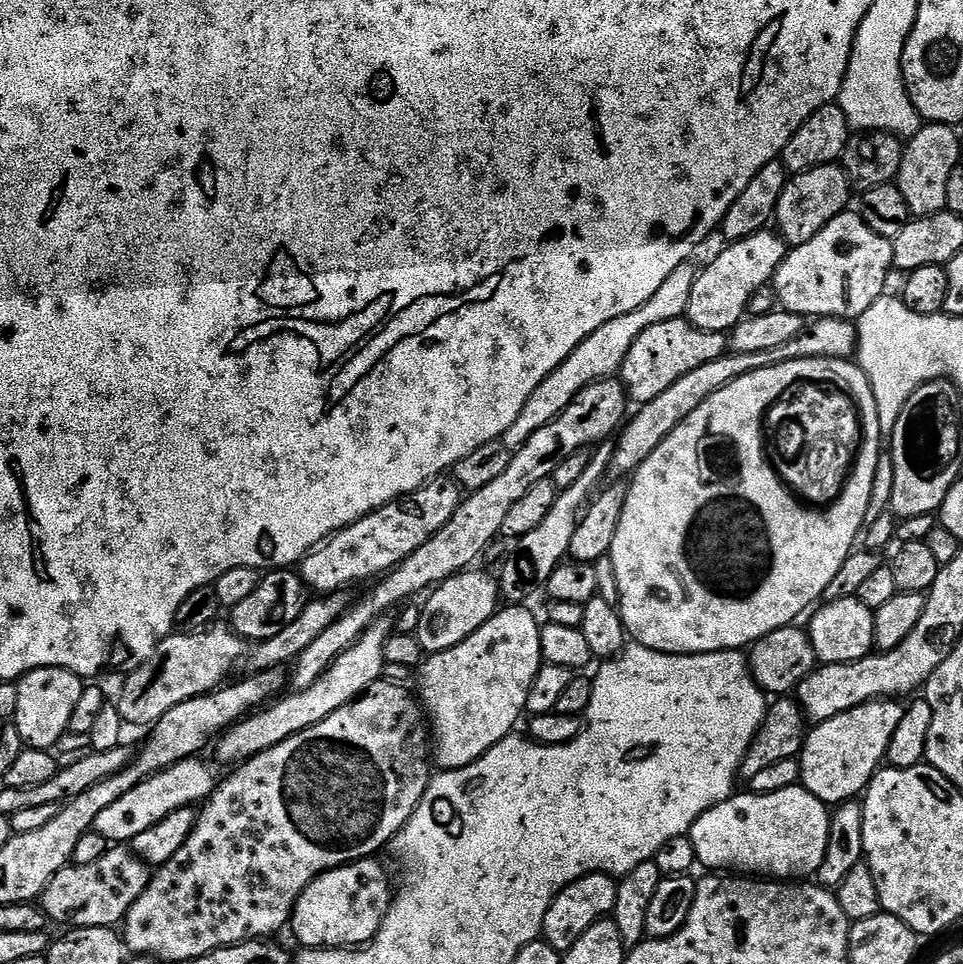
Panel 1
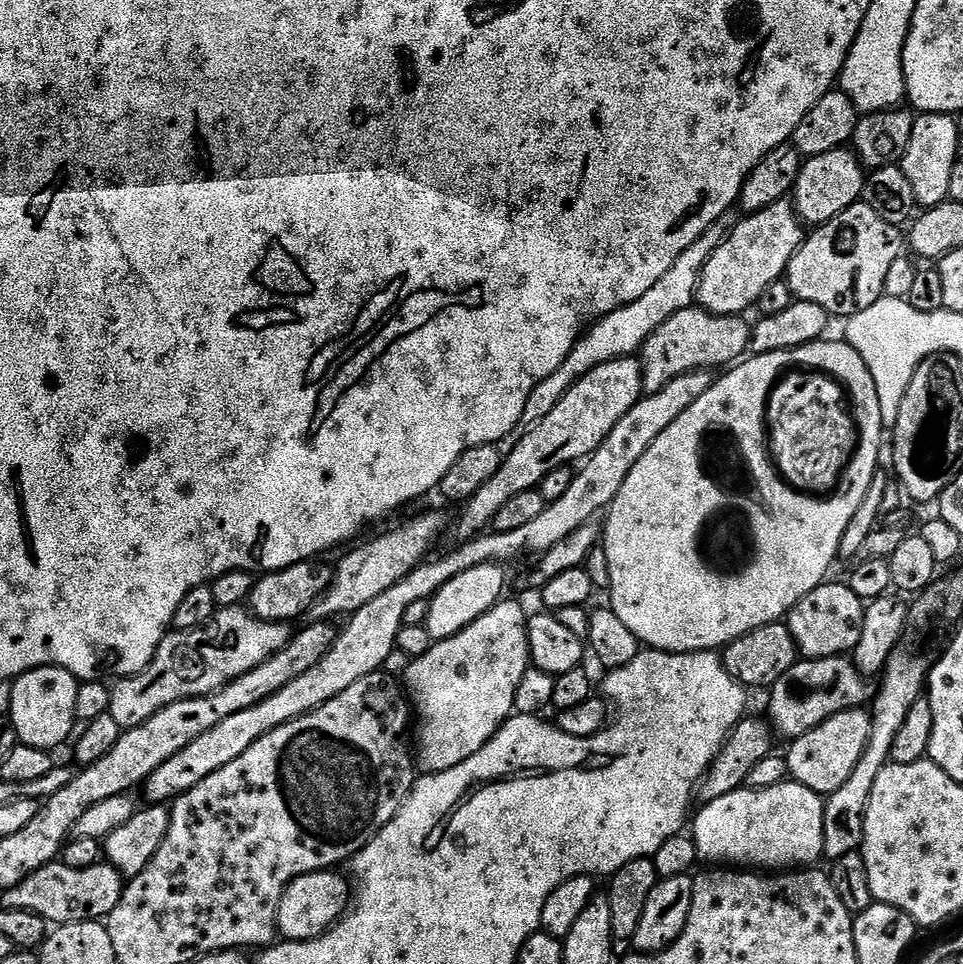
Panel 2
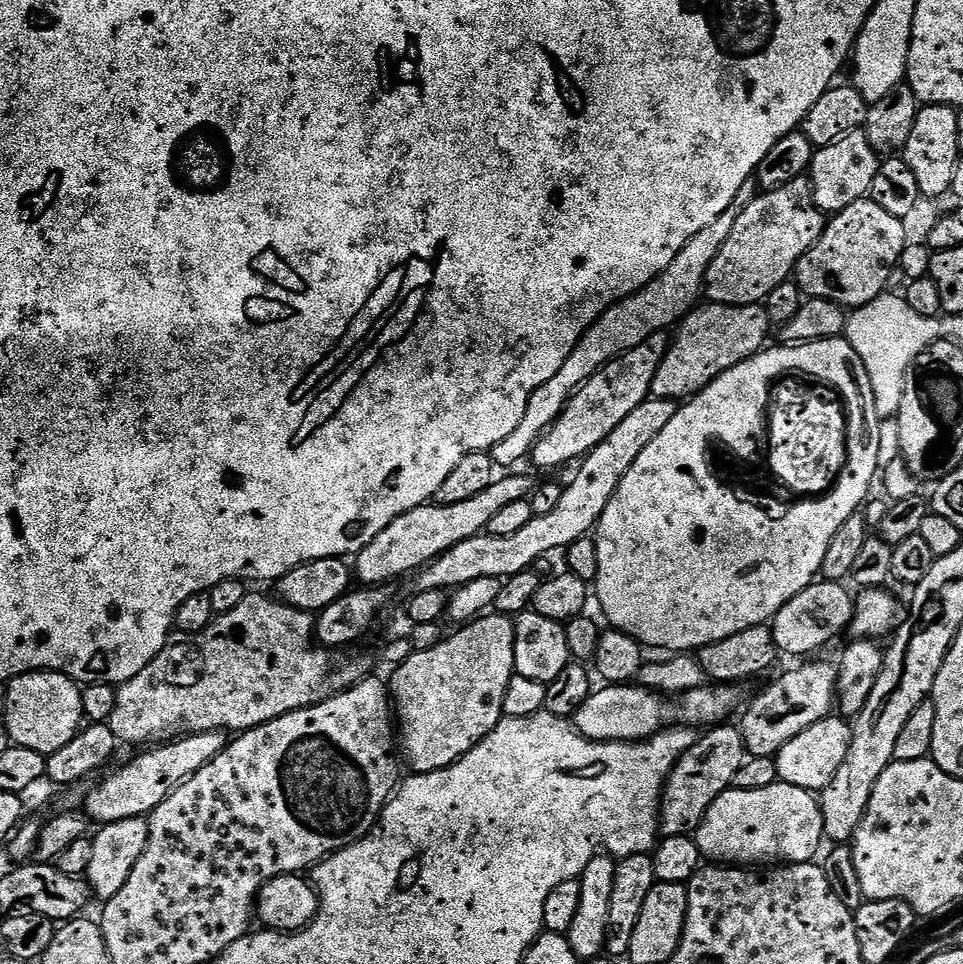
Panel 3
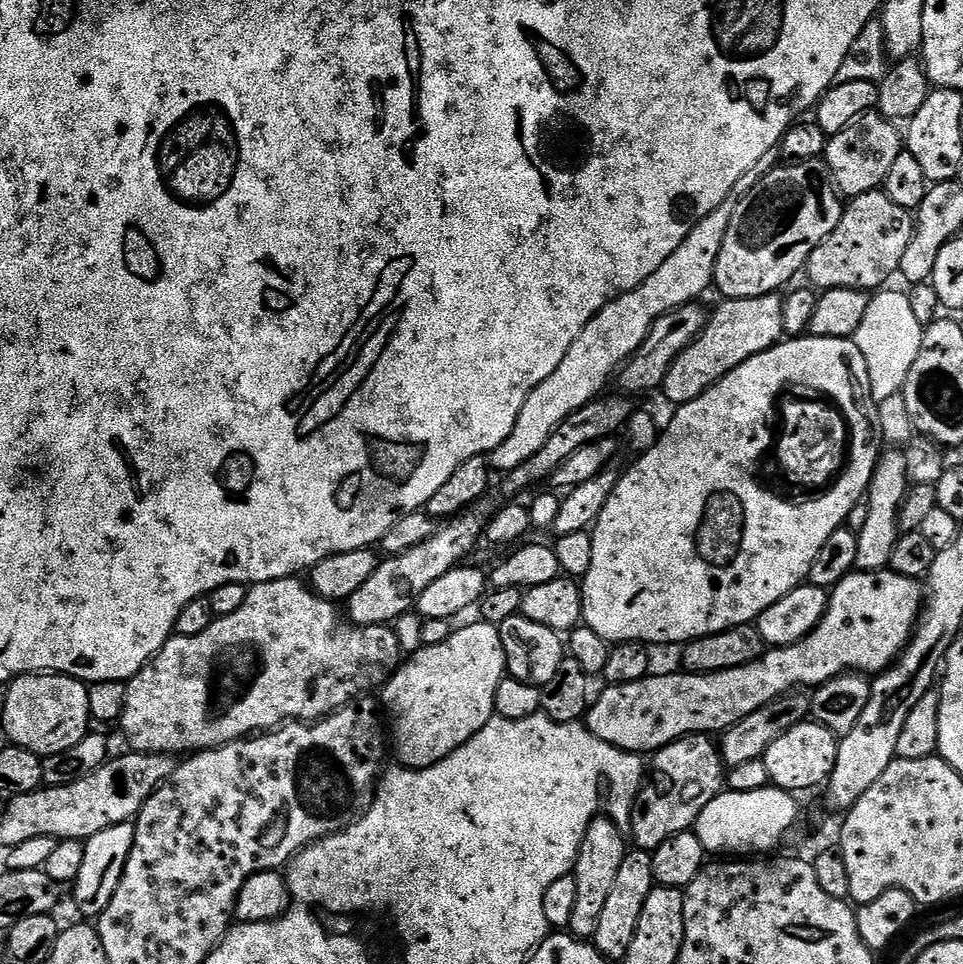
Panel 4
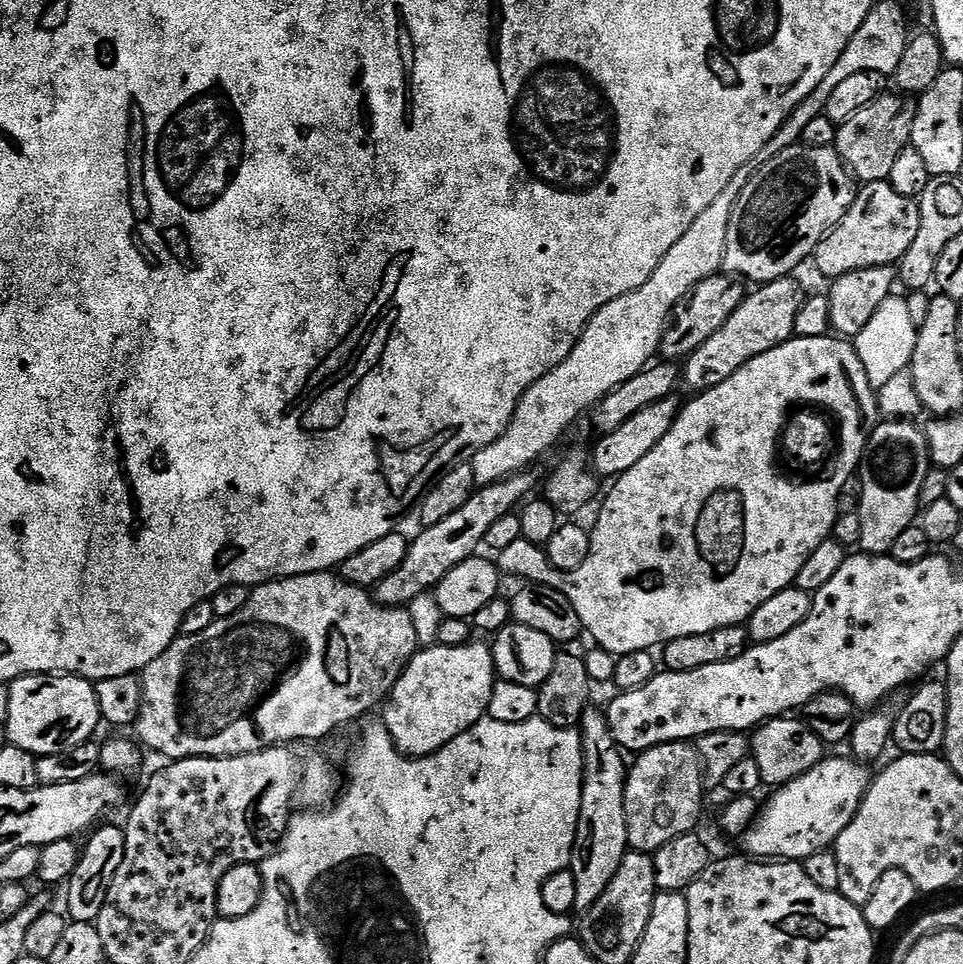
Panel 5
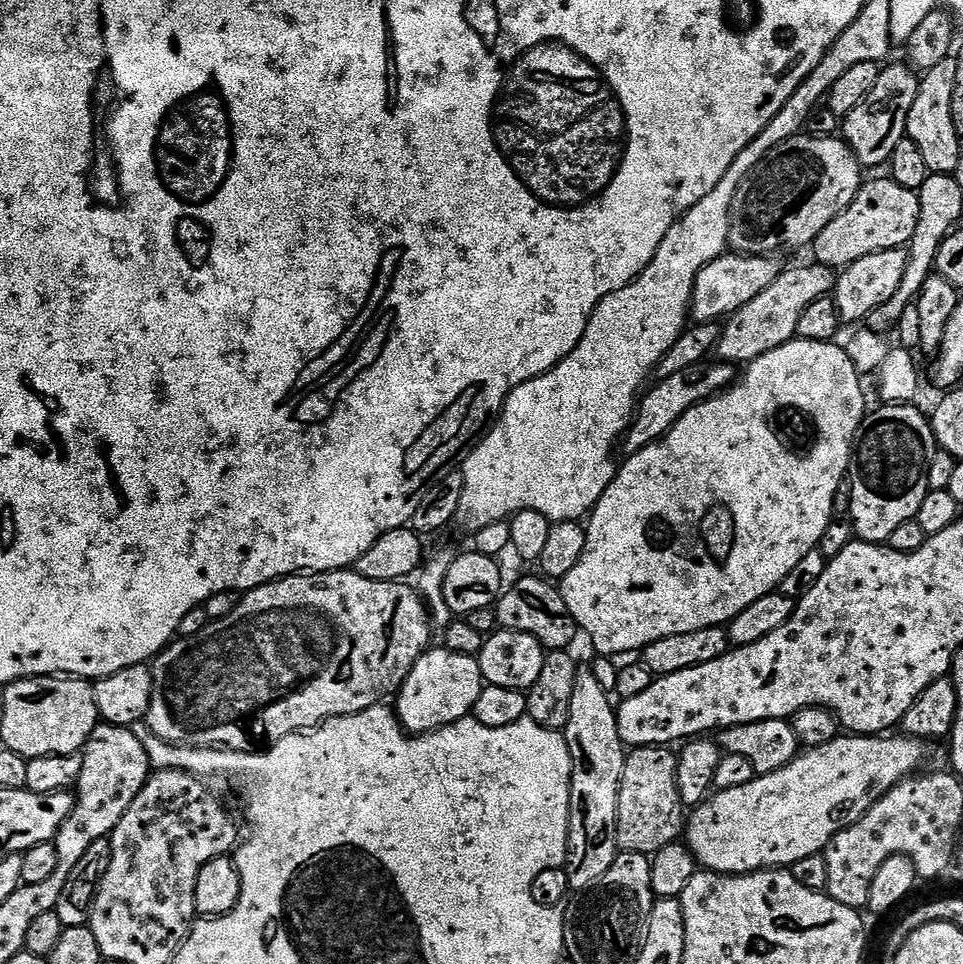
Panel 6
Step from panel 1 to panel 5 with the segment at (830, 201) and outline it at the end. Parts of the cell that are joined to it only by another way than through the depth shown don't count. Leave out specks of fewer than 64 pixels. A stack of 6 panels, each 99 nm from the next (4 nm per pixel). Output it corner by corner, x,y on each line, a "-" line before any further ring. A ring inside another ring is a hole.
881,94
878,98
874,98
874,102
870,102
870,106
862,106
862,110
858,110
858,114
854,114
854,118
850,118
836,129
834,145
836,153
840,155
840,161
844,163
844,167
861,185
887,180
898,154
902,154
902,150
909,147
912,138
912,123
914,122
917,101
904,94
888,95

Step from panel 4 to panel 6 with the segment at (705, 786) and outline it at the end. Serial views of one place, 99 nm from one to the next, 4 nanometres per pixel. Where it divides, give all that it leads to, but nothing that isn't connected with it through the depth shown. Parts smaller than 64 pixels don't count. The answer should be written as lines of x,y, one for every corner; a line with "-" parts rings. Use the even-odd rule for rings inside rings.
668,746
634,748
625,755
616,823
616,846
620,852
641,852
651,857
662,846
681,839
686,809
678,794
676,757
677,753

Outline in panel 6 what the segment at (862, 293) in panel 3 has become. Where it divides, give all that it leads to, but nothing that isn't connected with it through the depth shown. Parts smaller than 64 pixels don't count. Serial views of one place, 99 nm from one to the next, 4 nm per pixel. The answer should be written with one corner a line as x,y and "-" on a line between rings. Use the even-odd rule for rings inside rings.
890,178
861,183
858,194
822,234
810,246
810,252
816,255
815,263
833,270
849,268
858,258
866,254
878,254
882,250
904,248
911,244
912,235
918,226
920,197
915,192
898,186

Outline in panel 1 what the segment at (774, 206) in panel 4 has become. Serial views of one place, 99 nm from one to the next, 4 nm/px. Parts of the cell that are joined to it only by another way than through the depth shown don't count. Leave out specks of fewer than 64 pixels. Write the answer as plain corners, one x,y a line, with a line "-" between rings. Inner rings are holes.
776,230
755,232
724,247
728,248
722,249
704,269
699,269
686,318
702,330
728,334
745,319
752,296
773,283
778,266
786,259
790,248

